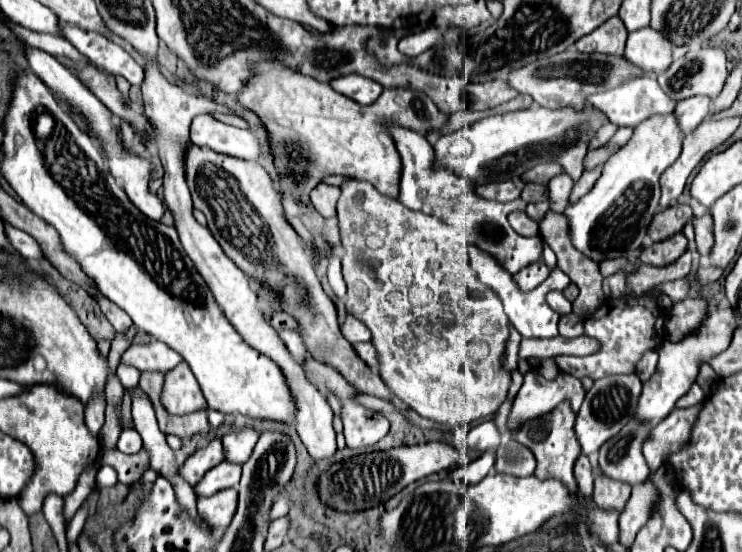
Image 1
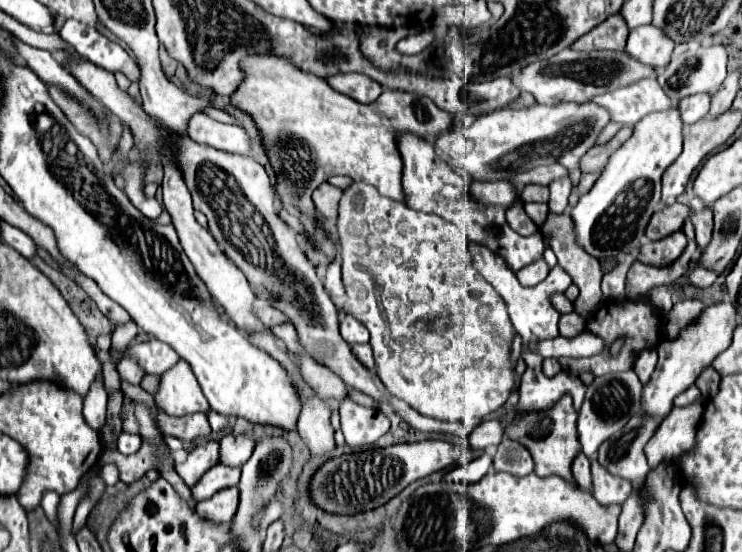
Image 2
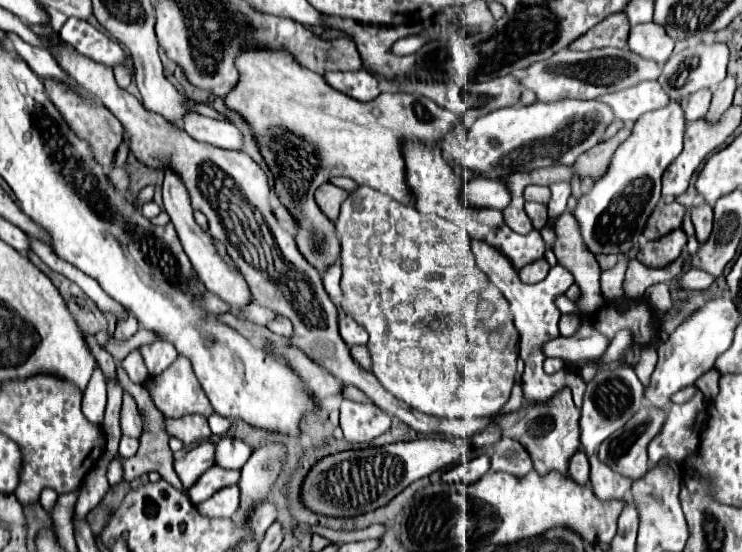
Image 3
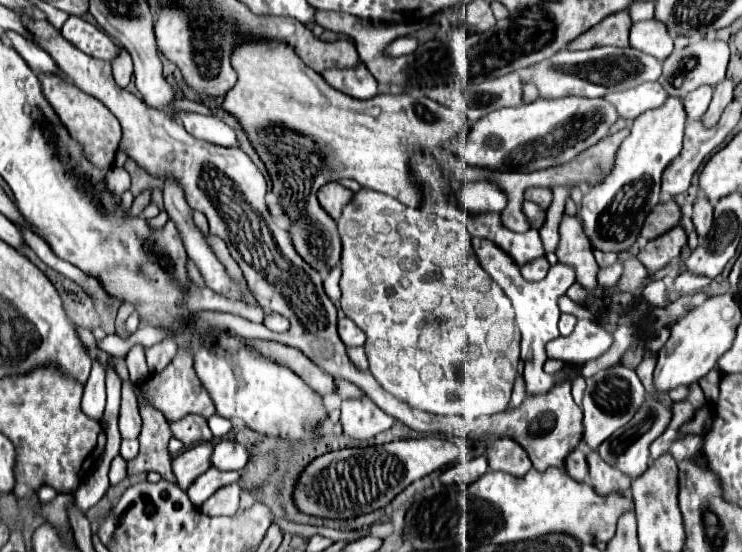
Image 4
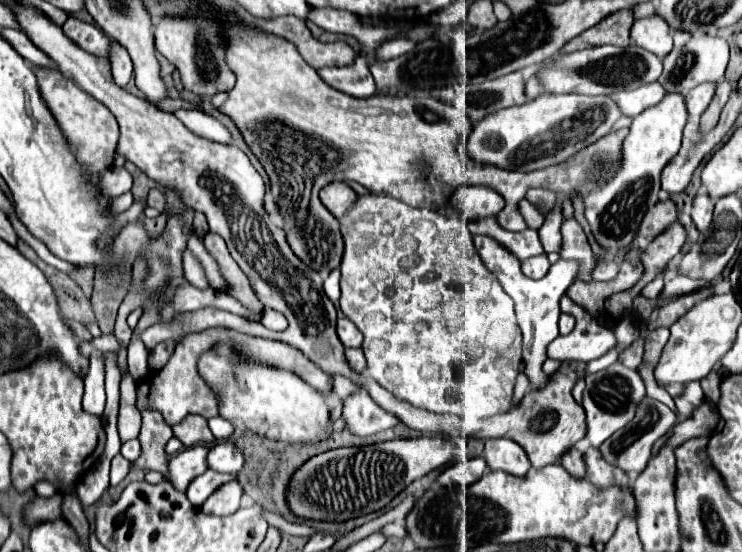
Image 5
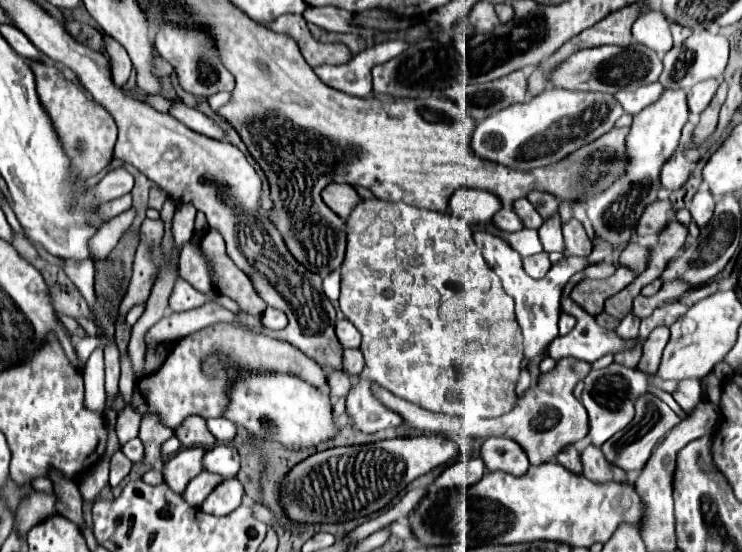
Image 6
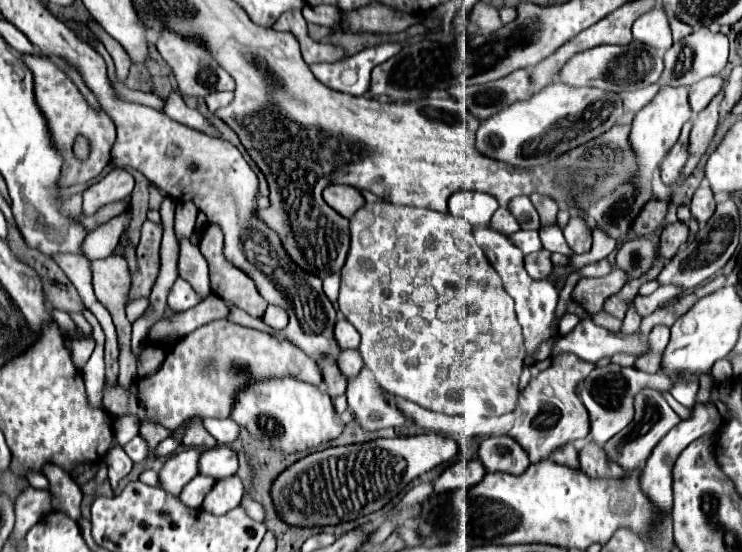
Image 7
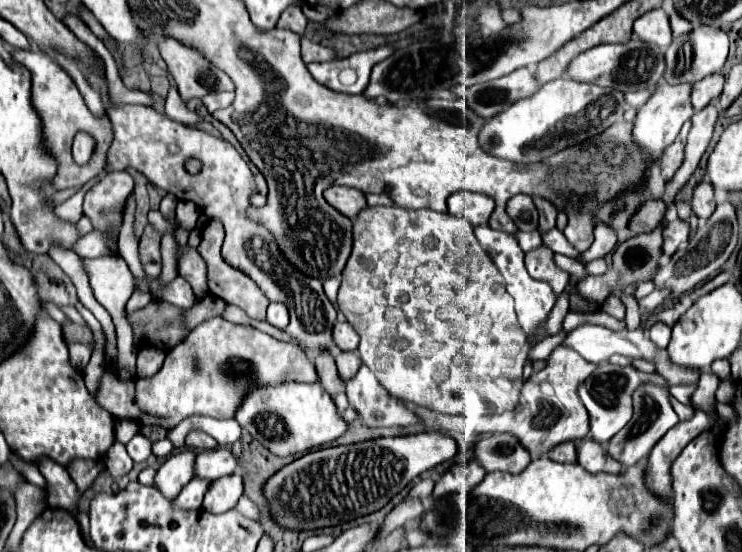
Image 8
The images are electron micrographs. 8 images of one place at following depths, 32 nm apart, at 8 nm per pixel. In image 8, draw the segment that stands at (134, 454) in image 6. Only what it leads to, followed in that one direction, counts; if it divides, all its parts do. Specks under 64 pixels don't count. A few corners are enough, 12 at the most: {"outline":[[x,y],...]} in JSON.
{"outline":[[136,434],[126,450],[134,462],[152,456],[152,442]]}

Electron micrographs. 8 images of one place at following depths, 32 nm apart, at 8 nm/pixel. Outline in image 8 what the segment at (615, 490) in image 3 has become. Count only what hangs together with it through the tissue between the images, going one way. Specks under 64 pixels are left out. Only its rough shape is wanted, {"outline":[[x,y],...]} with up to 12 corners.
{"outline":[[582,438],[578,462],[592,474],[622,472],[606,448]]}

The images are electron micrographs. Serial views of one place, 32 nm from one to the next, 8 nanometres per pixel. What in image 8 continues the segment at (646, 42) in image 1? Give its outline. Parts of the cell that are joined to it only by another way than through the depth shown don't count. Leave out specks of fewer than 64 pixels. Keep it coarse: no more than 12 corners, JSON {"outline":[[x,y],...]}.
{"outline":[[662,8],[634,20],[634,34],[666,48],[672,42]]}

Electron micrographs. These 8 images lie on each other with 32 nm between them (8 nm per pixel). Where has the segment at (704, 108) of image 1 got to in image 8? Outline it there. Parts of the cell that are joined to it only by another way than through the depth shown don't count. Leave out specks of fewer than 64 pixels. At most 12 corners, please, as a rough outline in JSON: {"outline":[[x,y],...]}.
{"outline":[[724,74],[694,82],[694,110],[722,94]]}

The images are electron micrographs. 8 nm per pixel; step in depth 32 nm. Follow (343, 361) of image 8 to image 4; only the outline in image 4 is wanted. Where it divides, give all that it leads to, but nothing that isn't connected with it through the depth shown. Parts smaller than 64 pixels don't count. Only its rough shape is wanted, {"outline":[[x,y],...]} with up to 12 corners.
{"outline":[[350,348],[348,358],[358,370],[368,368],[364,348]]}

